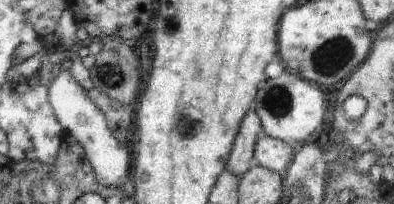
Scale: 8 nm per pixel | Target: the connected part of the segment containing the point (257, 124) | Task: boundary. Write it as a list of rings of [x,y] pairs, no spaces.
[[[249,110],[235,136],[235,144],[233,144],[233,150],[231,150],[231,156],[228,157],[225,170],[233,172],[239,178],[247,174],[255,164],[253,157],[255,144],[262,135],[262,126],[257,114],[253,110]]]

